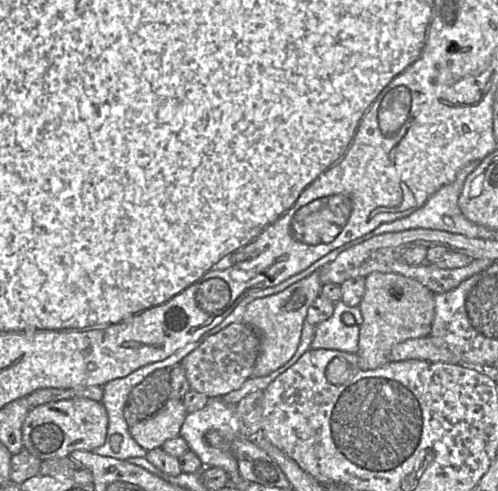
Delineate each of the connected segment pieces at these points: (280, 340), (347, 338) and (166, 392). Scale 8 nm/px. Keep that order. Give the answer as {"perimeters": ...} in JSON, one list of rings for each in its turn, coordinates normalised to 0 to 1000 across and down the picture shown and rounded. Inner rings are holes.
{"perimeters":[[[[639,550],[584,578],[568,593],[518,607],[496,623],[486,656],[508,668],[524,695],[522,719],[506,754],[506,768],[536,766],[588,727],[614,656],[616,633],[641,603],[647,582]]],[[[685,611],[671,617],[667,644],[635,662],[629,711],[669,711],[699,719],[717,719],[723,664],[729,656],[721,623],[697,623]],[[691,637],[711,644],[713,656],[699,664],[687,652]]],[[[341,747],[317,752],[263,794],[247,835],[259,880],[267,866],[307,847],[341,813],[341,758]]]]}

